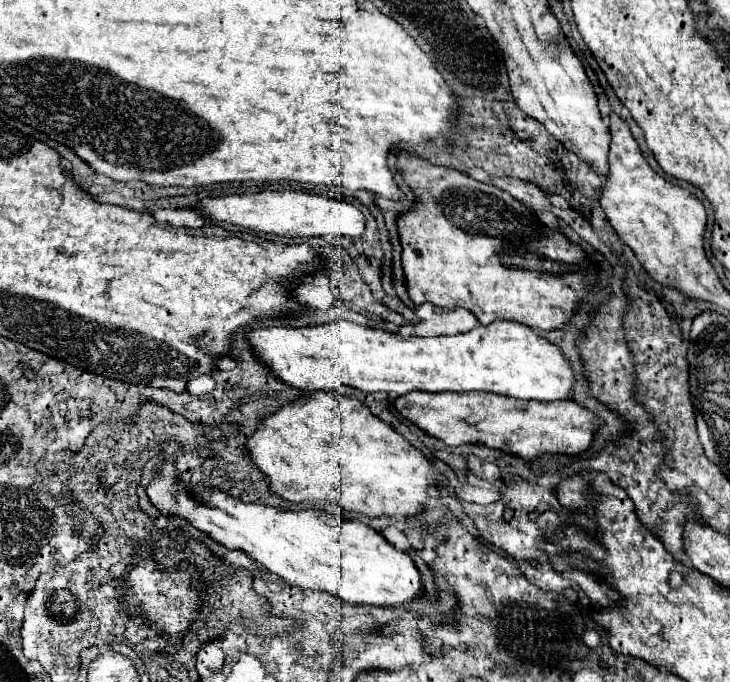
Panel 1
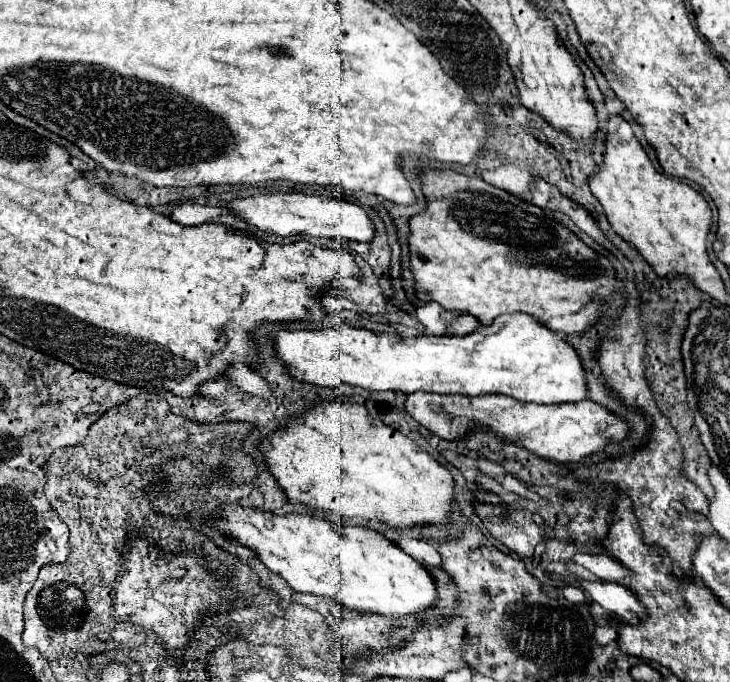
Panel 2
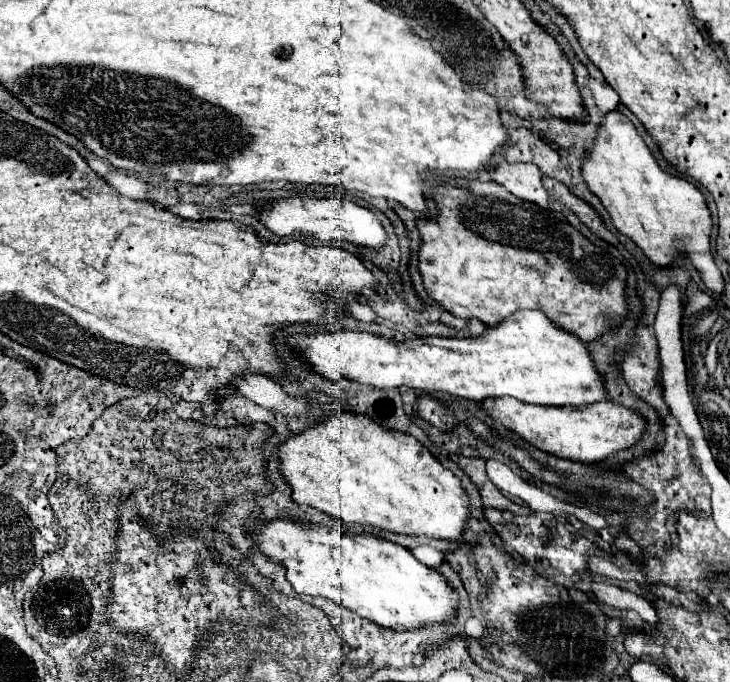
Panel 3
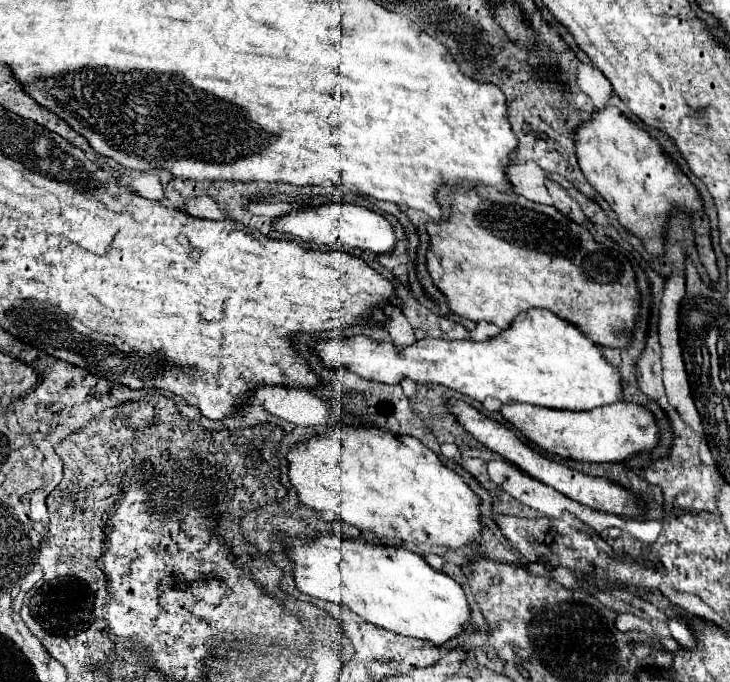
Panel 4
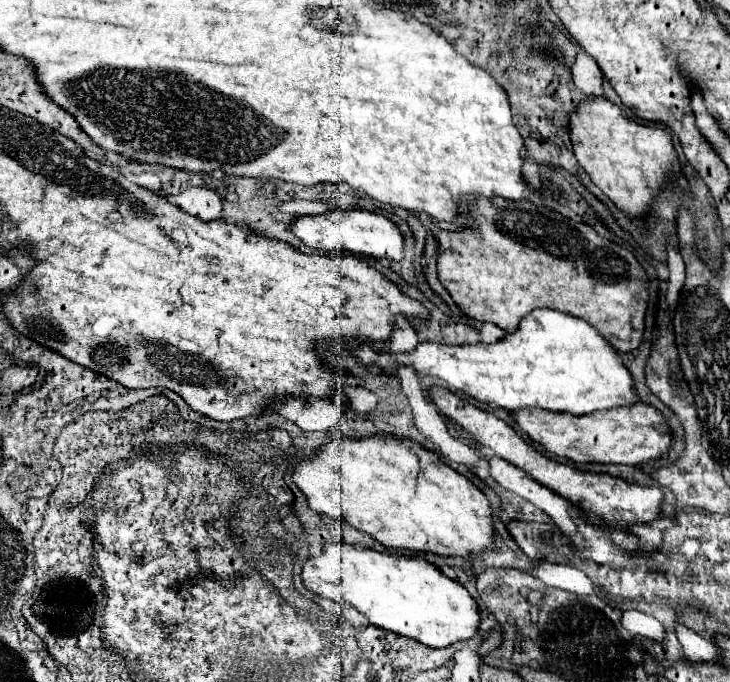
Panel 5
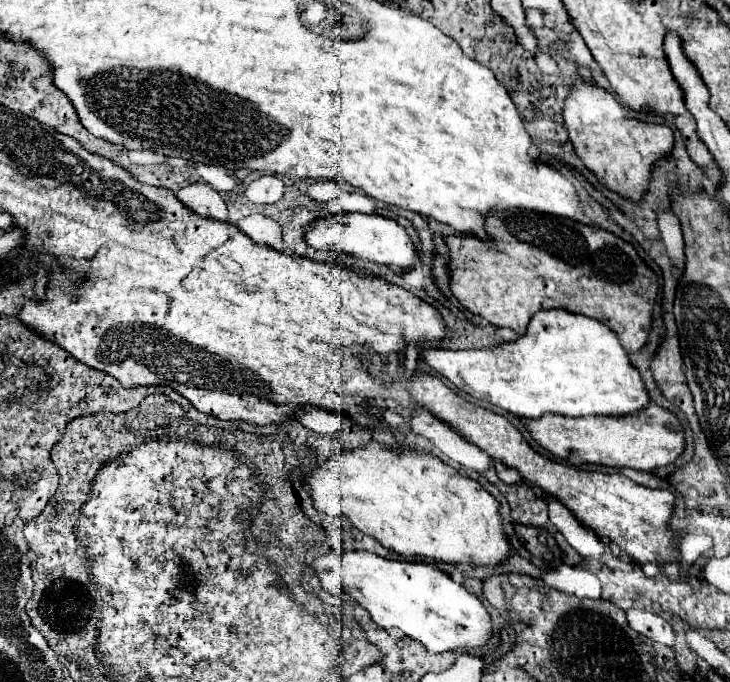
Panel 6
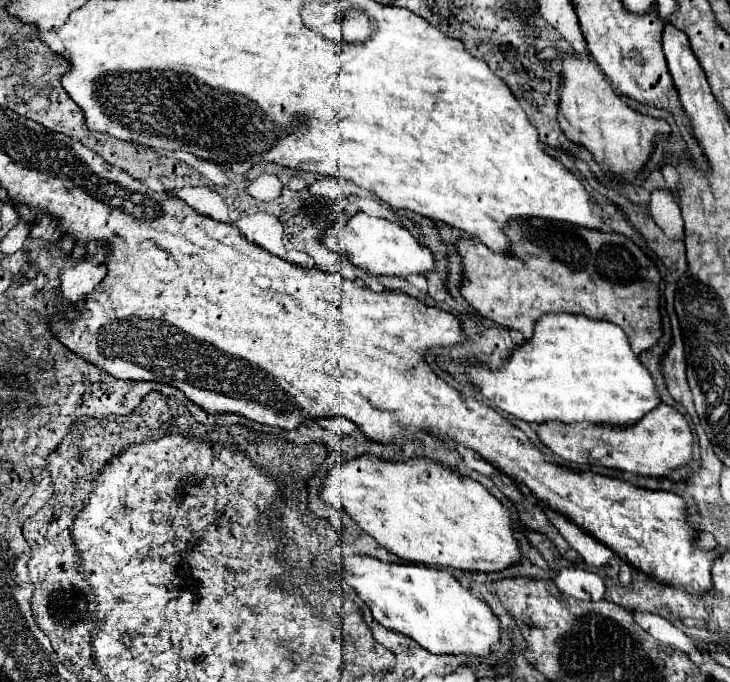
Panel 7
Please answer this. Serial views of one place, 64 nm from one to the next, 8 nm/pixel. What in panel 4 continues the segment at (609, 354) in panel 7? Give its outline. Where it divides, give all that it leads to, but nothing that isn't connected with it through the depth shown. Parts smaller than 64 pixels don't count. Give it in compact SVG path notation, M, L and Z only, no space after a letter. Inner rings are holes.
M532 308L514 318L510 328L502 330L498 336L484 342L474 340L440 340L424 338L416 340L410 346L396 346L392 342L376 342L368 336L352 338L328 338L314 344L314 352L326 368L340 372L354 372L364 380L382 382L382 384L400 384L404 378L410 378L416 384L440 384L460 394L466 394L478 402L486 398L496 398L500 402L526 402L544 408L556 410L592 410L622 400L620 374L614 366L606 362L602 350L596 342L588 340L578 328L566 320L554 316L550 310Z

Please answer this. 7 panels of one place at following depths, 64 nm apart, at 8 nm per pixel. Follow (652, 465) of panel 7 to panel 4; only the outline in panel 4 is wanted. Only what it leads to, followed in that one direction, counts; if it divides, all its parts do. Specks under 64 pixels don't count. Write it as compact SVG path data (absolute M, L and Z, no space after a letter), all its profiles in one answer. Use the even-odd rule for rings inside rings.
M630 402L592 408L592 412L550 412L550 408L530 404L502 404L500 414L542 450L580 462L622 462L658 444L658 428L652 414Z

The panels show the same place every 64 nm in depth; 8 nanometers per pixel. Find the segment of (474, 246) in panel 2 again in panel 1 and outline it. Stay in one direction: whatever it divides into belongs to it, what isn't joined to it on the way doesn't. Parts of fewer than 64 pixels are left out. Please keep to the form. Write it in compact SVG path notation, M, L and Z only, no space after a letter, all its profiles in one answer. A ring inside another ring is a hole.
M402 148L398 152L396 168L416 194L416 204L396 220L408 296L416 306L424 302L450 310L462 306L470 310L480 324L518 320L518 324L530 324L530 328L538 332L556 330L570 322L576 312L576 294L586 294L590 282L596 278L596 266L586 258L580 246L570 244L558 230L550 232L538 222L530 208L514 200L508 192L492 184L476 182L458 170L432 166L412 150Z

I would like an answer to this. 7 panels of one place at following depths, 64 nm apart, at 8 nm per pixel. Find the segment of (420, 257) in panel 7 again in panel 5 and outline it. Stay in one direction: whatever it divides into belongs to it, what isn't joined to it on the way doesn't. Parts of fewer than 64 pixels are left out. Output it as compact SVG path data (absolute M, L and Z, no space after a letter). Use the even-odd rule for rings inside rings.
M328 210L324 214L316 216L298 216L290 222L290 230L296 238L300 238L306 246L314 250L348 250L348 252L358 252L358 254L368 254L368 256L384 256L384 258L394 258L400 260L404 252L404 240L396 228L394 222L388 218L368 212L368 210Z

